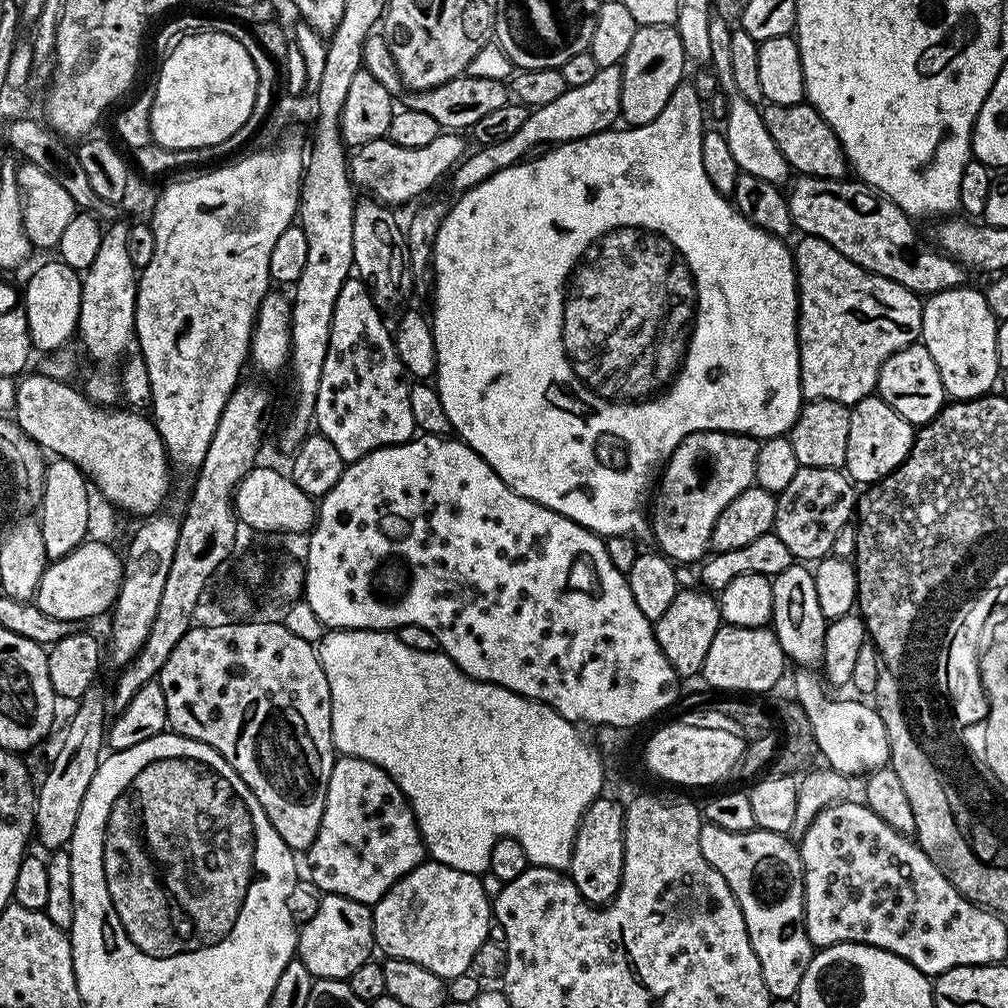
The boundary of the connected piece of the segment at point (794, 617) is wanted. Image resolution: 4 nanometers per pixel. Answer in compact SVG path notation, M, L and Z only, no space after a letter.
M793 562L782 574L771 577L772 616L771 627L776 633L785 657L796 666L816 666L824 658L824 634L826 621L822 606L818 606L816 577L803 563Z

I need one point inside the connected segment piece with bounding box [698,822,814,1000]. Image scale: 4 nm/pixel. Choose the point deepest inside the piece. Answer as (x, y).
(763, 870)

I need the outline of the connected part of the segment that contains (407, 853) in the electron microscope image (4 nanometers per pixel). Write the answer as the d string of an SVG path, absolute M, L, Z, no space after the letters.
M340 756L332 768L326 790L326 806L322 810L322 826L318 826L318 838L308 847L308 876L321 893L329 896L345 896L359 904L369 906L378 901L410 870L426 859L424 840L412 813L408 799L396 785L396 780L374 762L362 758Z

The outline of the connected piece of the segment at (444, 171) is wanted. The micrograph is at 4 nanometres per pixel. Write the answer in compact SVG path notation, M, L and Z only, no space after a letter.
M444 130L438 138L434 138L434 142L417 148L398 146L387 138L363 144L350 156L352 183L359 191L361 188L364 194L385 206L404 204L407 200L430 191L443 176L445 179L464 159L466 147L464 148L464 140L460 136L463 135L452 130Z

